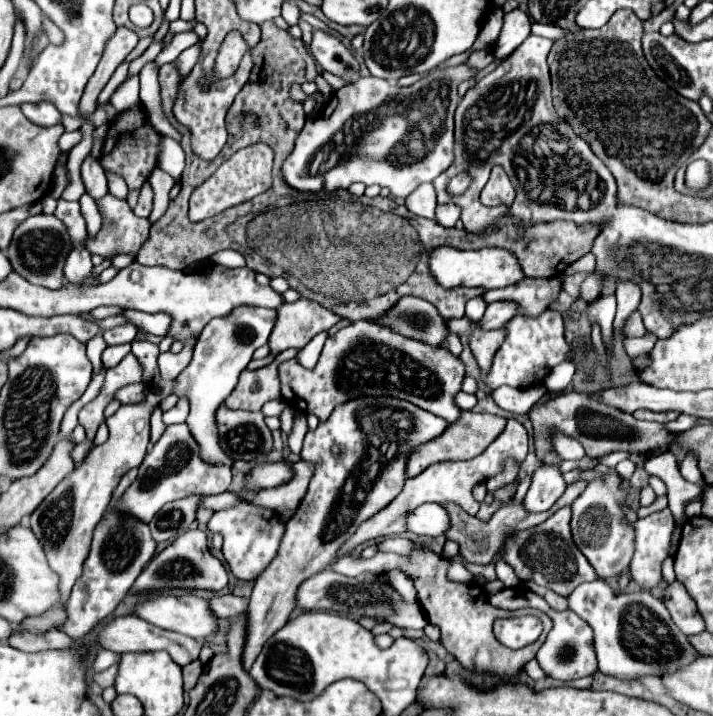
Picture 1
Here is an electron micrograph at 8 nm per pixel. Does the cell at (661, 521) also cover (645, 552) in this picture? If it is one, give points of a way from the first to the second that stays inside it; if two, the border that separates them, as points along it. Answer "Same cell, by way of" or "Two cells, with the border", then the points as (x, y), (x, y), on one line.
Same cell, by way of (644, 533)

